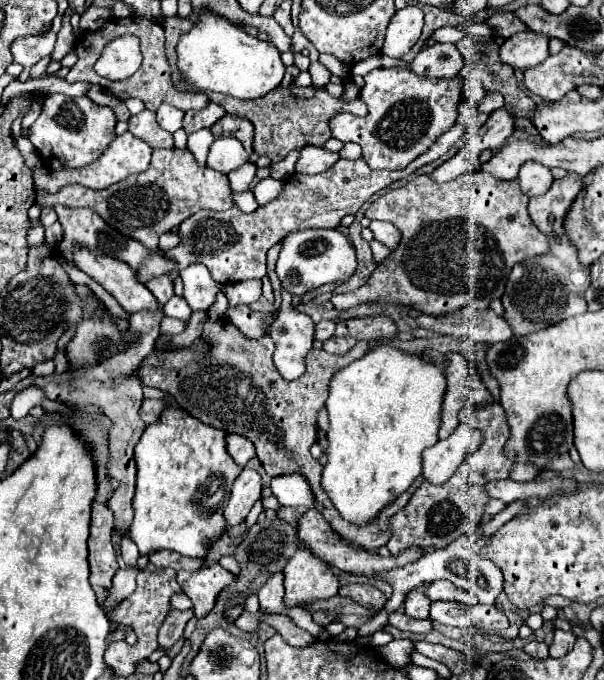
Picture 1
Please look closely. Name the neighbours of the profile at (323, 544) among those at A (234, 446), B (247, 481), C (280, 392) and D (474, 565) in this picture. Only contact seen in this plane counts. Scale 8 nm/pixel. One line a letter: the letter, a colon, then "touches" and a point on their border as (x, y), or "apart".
A: apart
B: apart
C: touches (327, 522)
D: touches (399, 566)

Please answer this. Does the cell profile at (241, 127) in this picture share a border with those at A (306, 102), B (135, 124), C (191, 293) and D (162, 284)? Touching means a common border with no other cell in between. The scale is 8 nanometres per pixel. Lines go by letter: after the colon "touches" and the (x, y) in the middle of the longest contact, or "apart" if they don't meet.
A: touches (249, 122)
B: apart
C: apart
D: apart

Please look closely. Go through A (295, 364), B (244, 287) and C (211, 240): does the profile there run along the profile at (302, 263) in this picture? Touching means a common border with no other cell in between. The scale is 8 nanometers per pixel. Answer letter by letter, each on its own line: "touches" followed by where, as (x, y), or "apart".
A: touches (277, 273)
B: apart
C: touches (306, 228)

